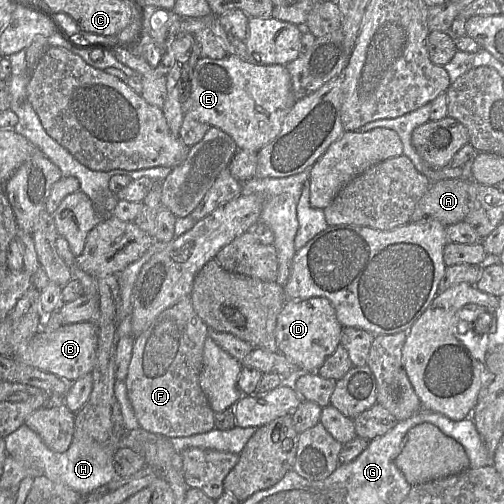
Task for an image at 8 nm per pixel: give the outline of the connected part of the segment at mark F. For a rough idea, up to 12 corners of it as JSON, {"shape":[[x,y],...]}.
{"shape":[[190,296],[135,337],[125,379],[140,427],[215,428],[200,386],[209,327]]}

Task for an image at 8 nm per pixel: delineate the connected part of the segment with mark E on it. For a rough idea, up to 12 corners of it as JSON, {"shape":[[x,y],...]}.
{"shape":[[199,58],[184,116],[259,152],[297,101],[286,65]]}

